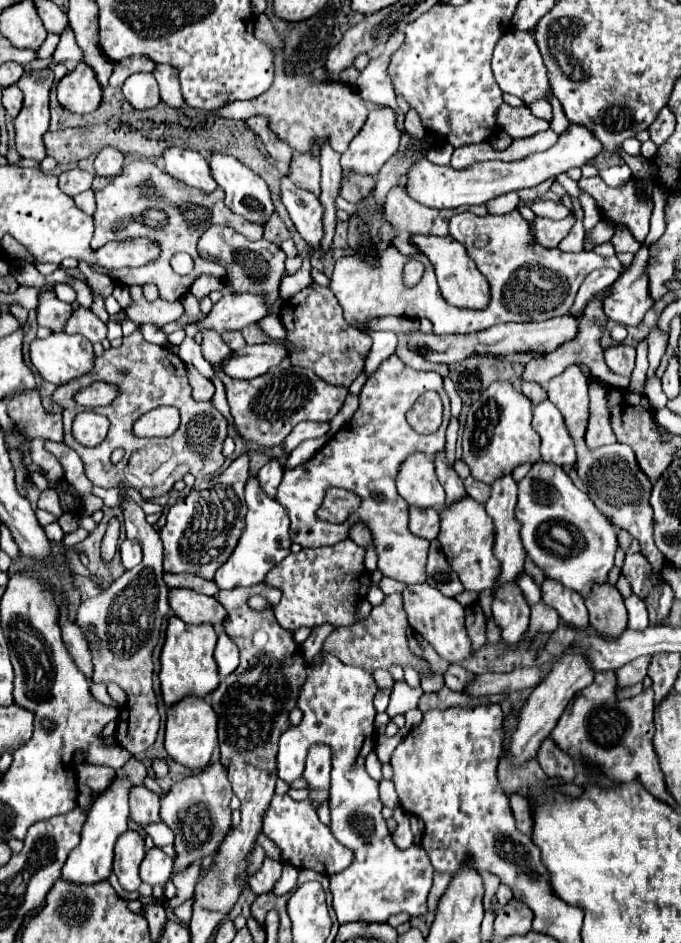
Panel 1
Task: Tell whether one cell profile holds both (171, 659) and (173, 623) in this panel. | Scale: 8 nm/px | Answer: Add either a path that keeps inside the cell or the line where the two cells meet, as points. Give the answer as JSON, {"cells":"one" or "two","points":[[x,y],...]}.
{"cells":"one","points":[[171,641]]}

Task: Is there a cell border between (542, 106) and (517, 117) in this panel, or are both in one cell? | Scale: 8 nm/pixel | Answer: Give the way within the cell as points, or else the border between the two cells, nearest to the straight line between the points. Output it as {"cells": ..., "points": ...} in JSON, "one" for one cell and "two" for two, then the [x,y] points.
{"cells":"two","points":[[529,107],[529,109],[538,118],[543,118],[544,120],[547,120],[549,123],[551,123]]}

